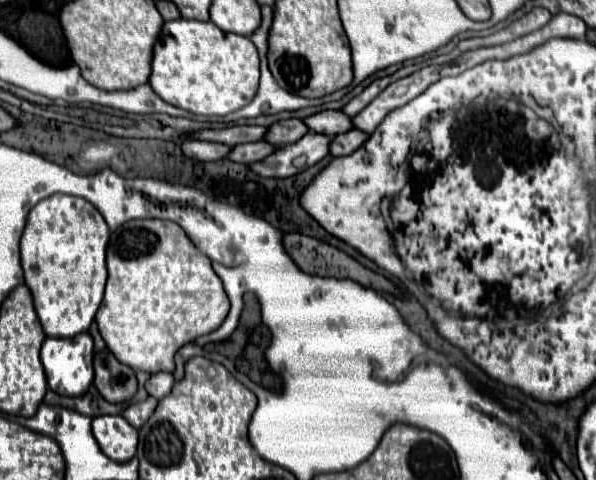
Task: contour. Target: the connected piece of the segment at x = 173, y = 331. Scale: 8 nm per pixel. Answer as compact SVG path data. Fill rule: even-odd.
M129 220L117 228L111 234L107 248L107 270L109 278L105 298L95 320L103 340L107 342L107 348L115 354L115 358L119 358L119 362L135 370L149 374L173 372L177 350L199 336L215 332L229 314L231 302L223 282L211 266L209 256L197 250L183 228L171 220Z

